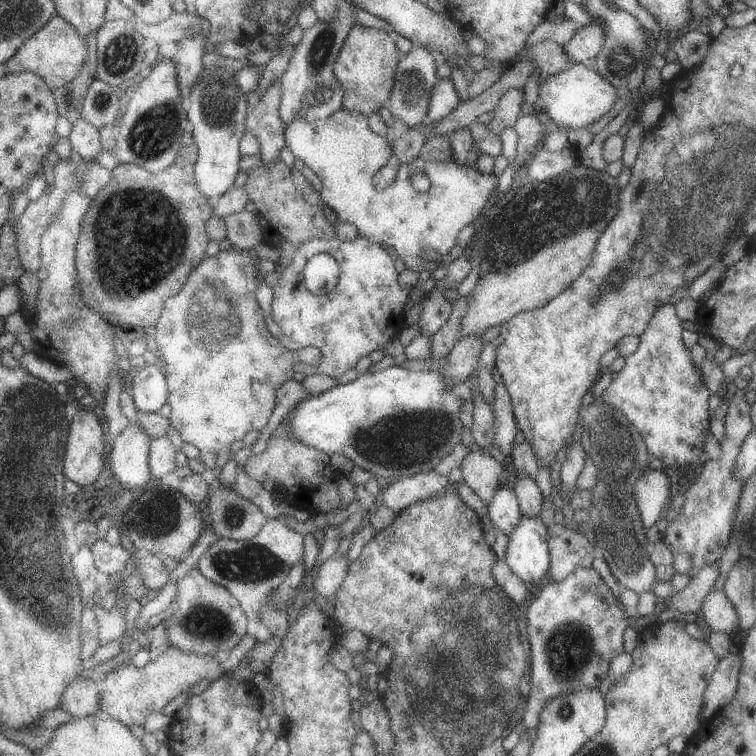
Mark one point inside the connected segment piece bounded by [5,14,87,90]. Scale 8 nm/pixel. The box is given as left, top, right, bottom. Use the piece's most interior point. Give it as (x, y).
(56, 53)

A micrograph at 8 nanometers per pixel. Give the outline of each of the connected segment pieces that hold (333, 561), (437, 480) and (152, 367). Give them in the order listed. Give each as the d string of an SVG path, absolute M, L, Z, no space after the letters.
M347 556L327 558L317 570L317 578L313 582L313 594L319 594L319 596L331 600L333 594L337 592L337 588L343 584L347 572L349 572Z
M435 470L427 474L415 474L393 482L383 482L381 488L381 504L391 508L393 512L403 512L407 506L419 504L423 500L433 498L447 486L447 478L437 474Z
M147 364L139 368L131 378L127 392L133 404L143 414L157 414L163 404L167 404L167 382L159 364Z

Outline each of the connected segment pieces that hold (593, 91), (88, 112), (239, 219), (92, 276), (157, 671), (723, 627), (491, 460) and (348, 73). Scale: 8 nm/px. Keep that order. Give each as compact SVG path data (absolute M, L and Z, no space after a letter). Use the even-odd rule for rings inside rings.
M573 64L567 70L549 76L543 84L539 84L539 108L545 108L549 118L557 124L557 128L587 128L605 116L613 104L617 102L617 88L605 82L593 68L583 64Z
M93 80L87 88L87 94L83 98L83 108L81 108L81 118L89 122L95 128L103 128L107 124L115 124L119 114L121 114L121 104L119 104L119 92L117 88L101 82L101 80Z
M241 210L237 214L229 214L223 218L227 228L229 248L251 252L257 244L261 244L261 224L253 212Z
M191 142L189 146L183 146L175 160L157 174L147 172L139 164L117 164L111 170L111 180L97 192L83 214L81 234L75 246L75 270L79 276L81 298L119 332L153 326L161 316L165 300L183 288L187 276L207 256L205 246L209 236L205 224L213 216L213 202L195 188L195 160L197 148Z
M167 650L165 654L157 654L147 662L143 668L133 668L133 664L121 664L113 666L113 672L103 676L103 688L101 688L101 714L109 716L113 720L119 720L127 728L131 724L143 724L145 716L151 712L161 712L167 702L171 702L181 692L189 692L193 684L199 684L201 680L217 682L221 676L227 676L225 670L219 666L219 662L211 656L197 656L197 654L173 654Z
M711 590L701 604L701 618L707 622L711 634L731 634L739 628L739 618L733 604L727 600L723 590Z
M471 448L459 468L463 472L463 484L477 494L481 504L489 506L505 478L505 456L497 448Z
M361 24L351 26L333 68L337 86L341 86L343 90L343 102L341 102L343 110L369 116L369 114L377 114L379 108L387 106L393 82L397 78L395 70L399 62L395 56L397 56L395 36L387 34L385 30L367 28Z

